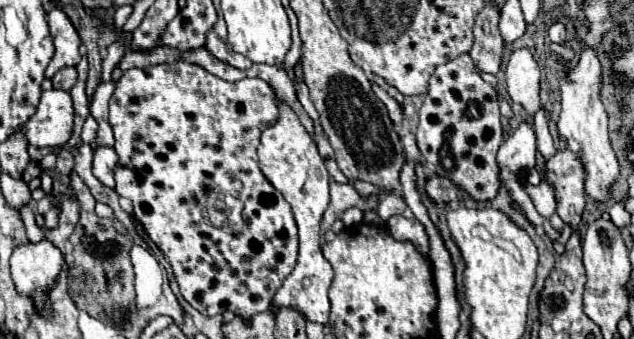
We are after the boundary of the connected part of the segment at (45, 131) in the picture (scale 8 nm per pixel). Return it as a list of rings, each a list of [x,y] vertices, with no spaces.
[[[62,89],[44,91],[36,113],[24,125],[24,135],[36,147],[62,147],[72,135],[72,99]]]

